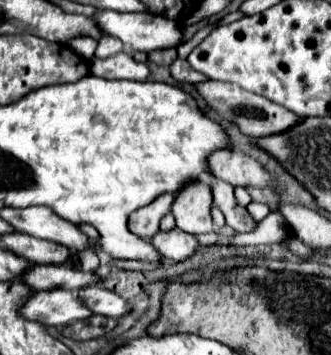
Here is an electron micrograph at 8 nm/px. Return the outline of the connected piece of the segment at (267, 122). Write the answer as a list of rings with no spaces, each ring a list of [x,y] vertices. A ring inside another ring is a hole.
[[[201,81],[195,83],[199,95],[207,101],[207,105],[221,115],[225,121],[233,123],[239,127],[239,131],[247,137],[265,137],[265,135],[273,135],[273,133],[281,133],[289,127],[293,127],[301,117],[297,117],[293,111],[261,97],[255,93],[249,93],[245,89],[241,89],[239,85],[233,83],[223,83],[223,81]]]

